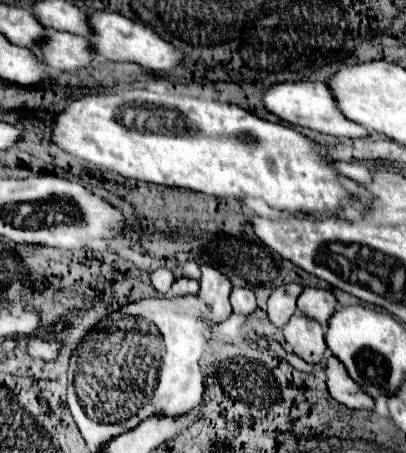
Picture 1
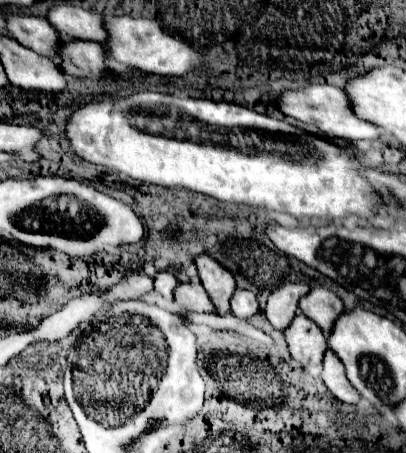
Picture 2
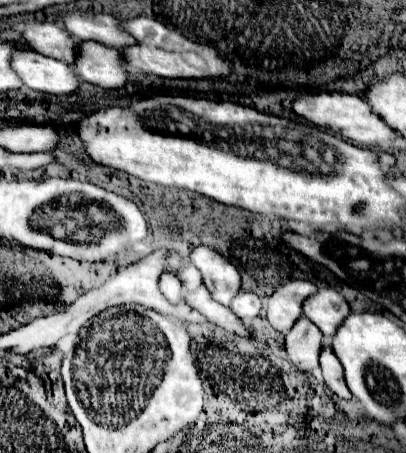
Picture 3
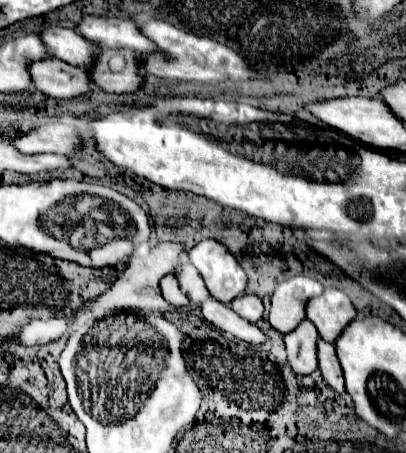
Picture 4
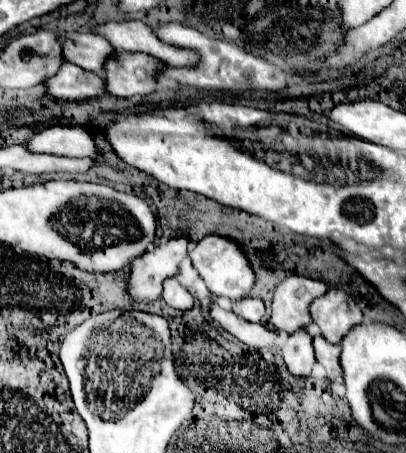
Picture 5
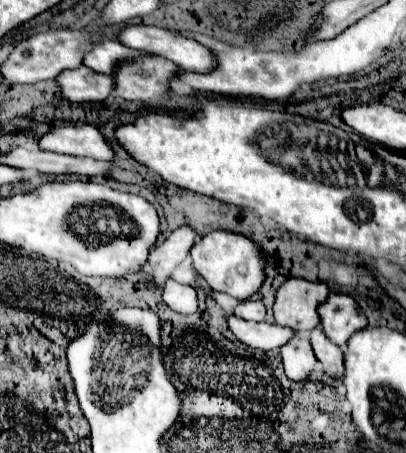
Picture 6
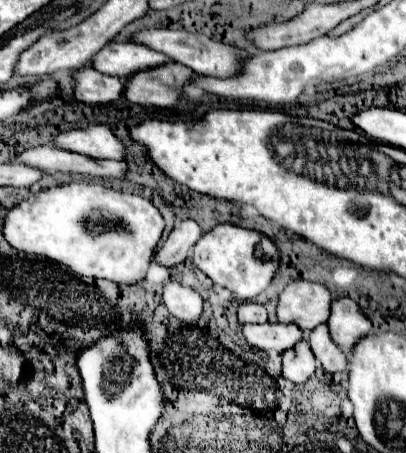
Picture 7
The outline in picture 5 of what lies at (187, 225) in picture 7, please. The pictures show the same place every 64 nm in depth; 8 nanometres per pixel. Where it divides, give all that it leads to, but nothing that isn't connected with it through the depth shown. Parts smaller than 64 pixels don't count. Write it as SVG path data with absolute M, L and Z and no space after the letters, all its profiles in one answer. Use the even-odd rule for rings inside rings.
M174 236L168 242L150 248L144 256L132 262L130 278L126 282L134 300L156 300L162 294L162 282L176 274L178 264L188 254L188 236Z

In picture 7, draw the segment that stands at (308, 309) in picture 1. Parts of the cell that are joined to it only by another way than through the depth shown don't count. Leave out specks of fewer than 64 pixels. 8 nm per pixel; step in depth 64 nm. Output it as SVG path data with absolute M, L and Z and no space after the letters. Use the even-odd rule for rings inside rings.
M340 298L332 302L328 328L332 334L332 340L342 348L348 350L354 348L356 342L360 342L364 336L370 334L372 322L362 314L360 306L350 298Z

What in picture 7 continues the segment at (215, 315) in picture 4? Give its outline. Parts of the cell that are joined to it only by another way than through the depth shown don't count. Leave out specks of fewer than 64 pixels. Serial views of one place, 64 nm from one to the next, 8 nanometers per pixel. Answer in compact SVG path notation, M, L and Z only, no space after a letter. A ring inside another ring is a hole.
M282 322L248 324L242 326L242 330L250 344L270 354L282 354L288 348L294 348L294 344L302 340L302 330L296 328L296 324L282 324Z

